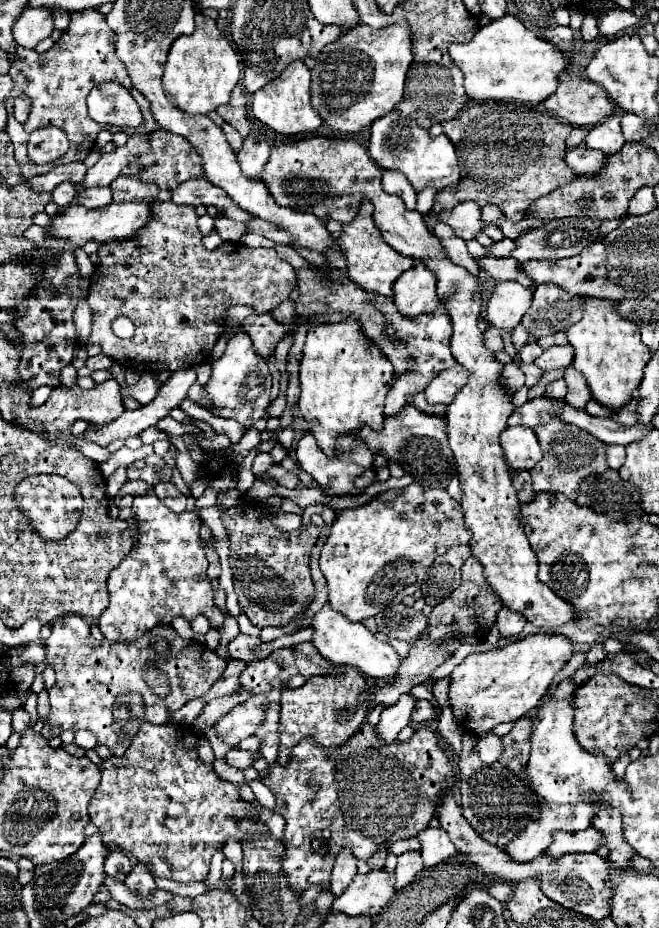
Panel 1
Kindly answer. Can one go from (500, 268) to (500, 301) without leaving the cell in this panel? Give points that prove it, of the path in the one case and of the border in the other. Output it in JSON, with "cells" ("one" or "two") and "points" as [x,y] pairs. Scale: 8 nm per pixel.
{"cells":"two","points":[[494,283],[500,281],[517,281],[518,283],[521,283],[524,287],[529,287],[531,290],[533,290]]}

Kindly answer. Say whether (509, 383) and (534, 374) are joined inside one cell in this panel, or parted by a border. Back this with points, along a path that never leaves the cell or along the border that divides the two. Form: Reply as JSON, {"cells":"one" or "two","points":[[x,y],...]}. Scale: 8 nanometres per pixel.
{"cells":"two","points":[[517,361],[517,364],[520,366],[520,369],[524,372],[525,385]]}

